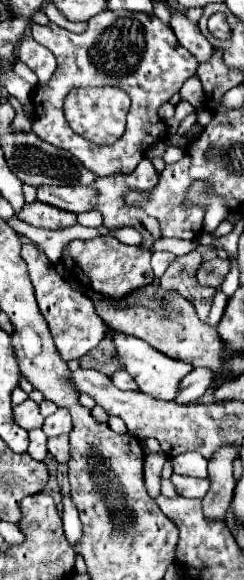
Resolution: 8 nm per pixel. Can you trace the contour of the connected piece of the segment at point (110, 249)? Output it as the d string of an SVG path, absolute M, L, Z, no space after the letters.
M100 236L92 240L72 240L62 252L66 268L76 276L76 280L82 286L88 286L94 292L100 292L112 300L120 300L132 290L142 288L144 284L152 284L154 272L150 268L150 256L152 256L150 250L144 250L140 246L126 246L112 236Z

